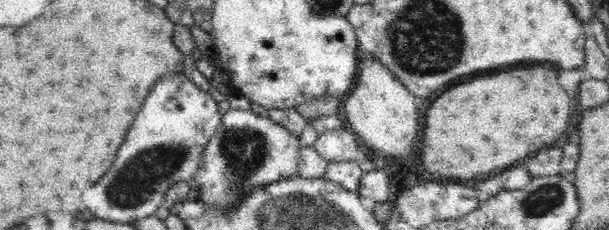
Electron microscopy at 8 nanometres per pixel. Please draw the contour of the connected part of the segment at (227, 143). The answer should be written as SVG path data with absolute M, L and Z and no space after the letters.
M228 108L226 113L223 114L222 126L208 143L202 157L202 164L189 184L192 184L199 191L198 198L202 199L205 205L215 207L221 213L228 214L230 211L234 211L240 205L240 201L244 197L248 197L252 193L252 189L258 187L257 185L268 185L273 181L290 179L290 177L296 176L301 147L296 135L293 135L291 131L272 121L269 117L258 116L251 109Z

